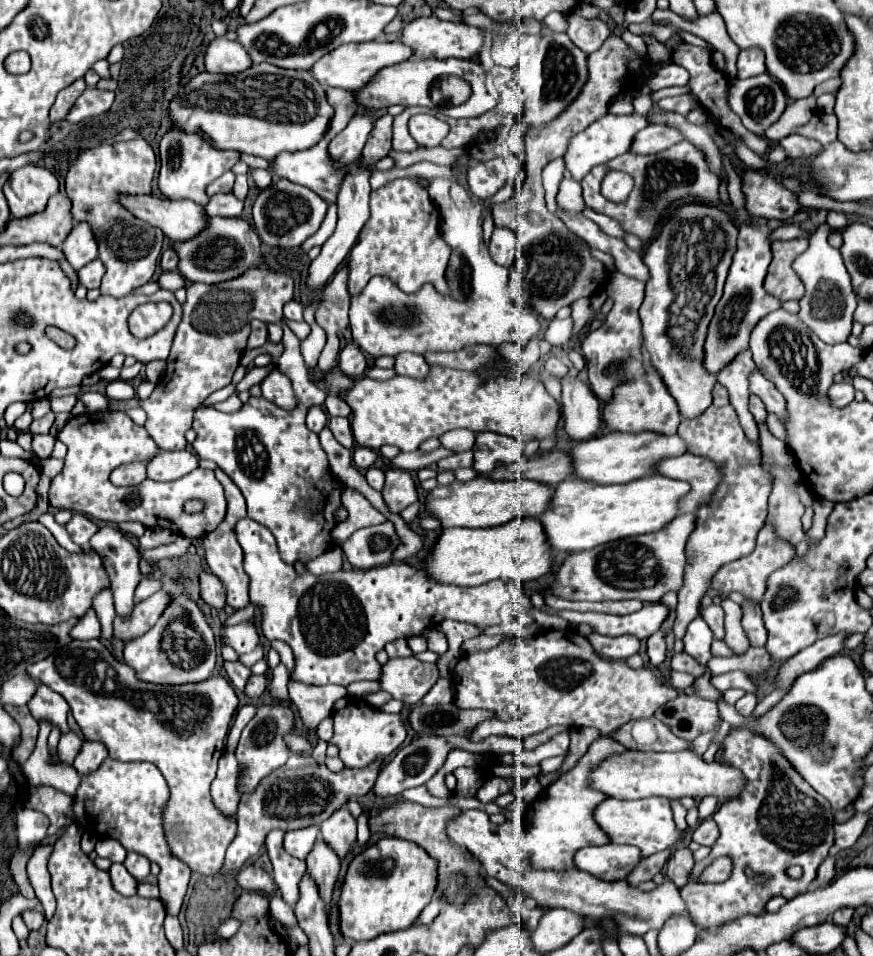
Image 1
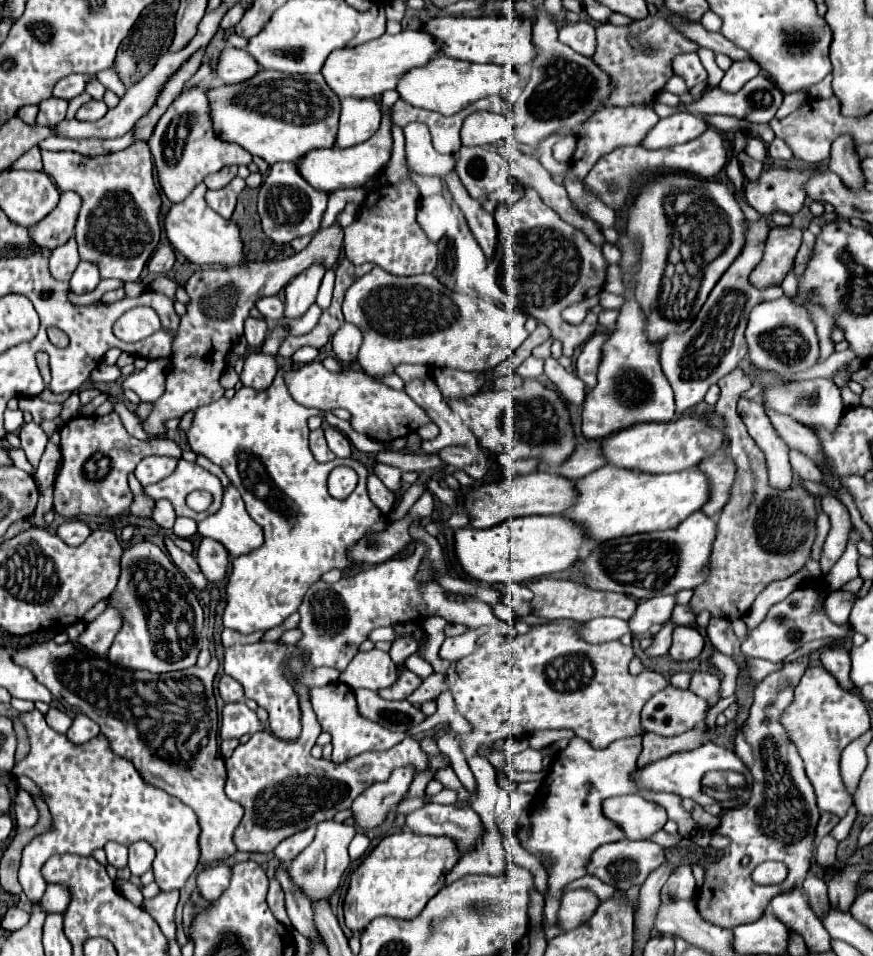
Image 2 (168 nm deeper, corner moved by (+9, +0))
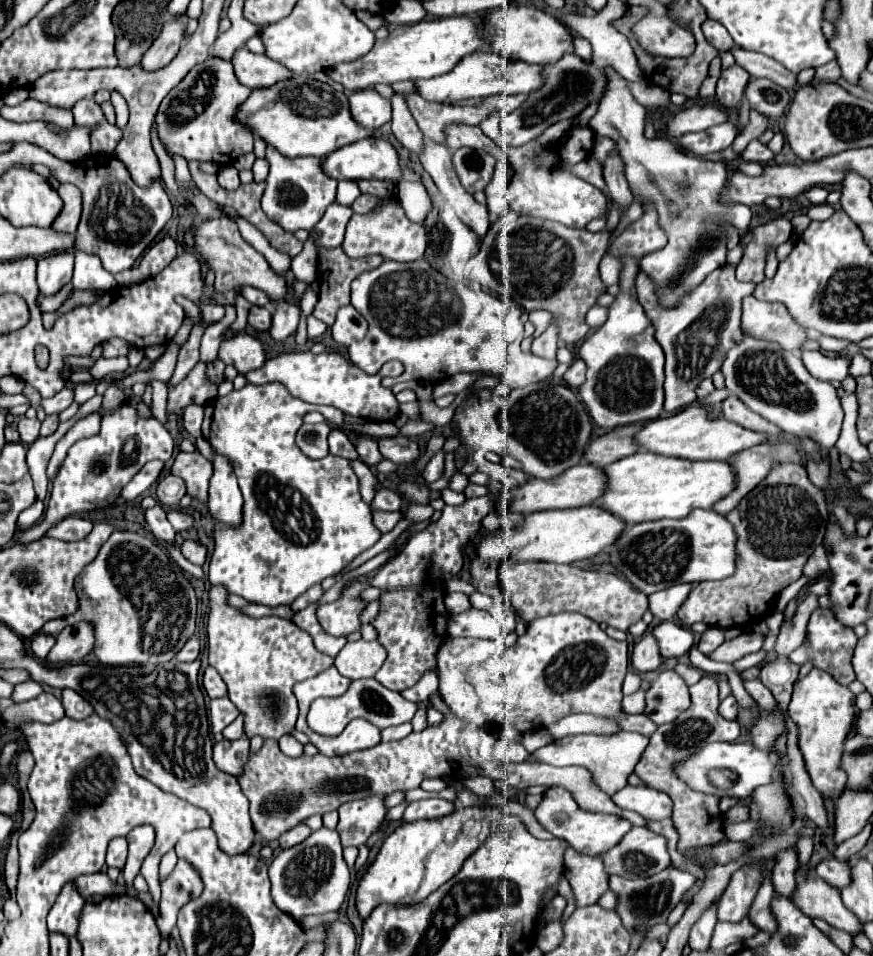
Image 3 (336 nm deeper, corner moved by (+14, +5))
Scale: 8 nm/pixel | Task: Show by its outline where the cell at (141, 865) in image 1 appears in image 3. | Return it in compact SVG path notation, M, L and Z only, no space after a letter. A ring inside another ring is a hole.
M140 825L140 827L134 827L130 833L128 833L128 861L122 869L124 873L124 885L126 885L126 895L134 897L138 895L136 889L134 889L134 879L142 867L142 861L146 859L146 855L150 853L150 849L154 847L154 827L152 825Z

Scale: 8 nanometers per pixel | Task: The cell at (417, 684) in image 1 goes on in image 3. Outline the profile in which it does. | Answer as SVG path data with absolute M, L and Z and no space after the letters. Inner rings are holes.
M378 641L346 643L334 659L334 667L348 679L374 677L386 659L386 649Z

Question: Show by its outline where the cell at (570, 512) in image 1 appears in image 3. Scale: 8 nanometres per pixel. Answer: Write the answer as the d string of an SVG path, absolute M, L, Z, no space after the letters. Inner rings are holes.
M638 451L630 457L606 467L608 489L598 505L610 509L626 523L682 519L694 509L712 509L714 503L734 491L734 471L726 461L690 461L680 457L666 457L650 451Z

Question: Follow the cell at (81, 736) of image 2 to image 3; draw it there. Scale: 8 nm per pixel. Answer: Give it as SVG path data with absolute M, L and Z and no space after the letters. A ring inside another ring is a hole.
M72 689L62 691L62 705L66 709L66 715L74 717L74 719L86 719L86 717L90 717L90 713L94 713L92 705L80 693L76 693Z

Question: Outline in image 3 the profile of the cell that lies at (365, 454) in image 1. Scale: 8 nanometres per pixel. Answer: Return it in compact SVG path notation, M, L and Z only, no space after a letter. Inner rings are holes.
M404 435L382 437L382 439L378 439L378 443L380 443L380 453L382 453L382 457L390 459L390 461L396 463L396 465L412 463L412 461L416 461L416 457L418 457L418 453L420 453L420 451L418 451L418 445L416 445L412 439L404 437Z

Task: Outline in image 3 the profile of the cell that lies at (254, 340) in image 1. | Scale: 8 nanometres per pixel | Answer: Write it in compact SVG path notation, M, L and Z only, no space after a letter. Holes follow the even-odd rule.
M250 307L250 315L248 315L248 323L256 329L256 331L268 331L270 323L272 323L272 313L268 307Z

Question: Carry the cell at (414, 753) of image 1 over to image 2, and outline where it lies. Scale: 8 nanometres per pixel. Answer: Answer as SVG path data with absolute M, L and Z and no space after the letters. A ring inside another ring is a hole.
M401 766L395 768L385 782L371 784L363 794L353 800L353 816L361 828L375 828L379 826L385 816L397 806L401 796L409 790L411 782L415 780L417 770L415 766Z

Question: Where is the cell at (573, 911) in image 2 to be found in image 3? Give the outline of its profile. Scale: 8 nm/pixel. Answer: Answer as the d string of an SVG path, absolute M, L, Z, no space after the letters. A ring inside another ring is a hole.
M566 851L566 879L572 885L576 905L594 905L608 891L608 873L604 871L602 857L590 857L574 851Z

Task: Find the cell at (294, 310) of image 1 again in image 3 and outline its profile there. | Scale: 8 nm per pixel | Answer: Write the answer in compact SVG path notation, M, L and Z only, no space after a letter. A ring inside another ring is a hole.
M242 287L242 297L248 299L252 305L268 305L270 301L266 301L266 295L264 293L258 293L258 289L250 289L250 287Z

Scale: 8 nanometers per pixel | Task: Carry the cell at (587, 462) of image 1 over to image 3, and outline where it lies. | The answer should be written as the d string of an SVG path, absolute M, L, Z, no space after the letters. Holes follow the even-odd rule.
M690 405L690 407L682 409L678 415L654 419L654 421L646 423L644 429L636 435L636 441L646 451L668 455L668 457L682 457L682 459L690 459L690 461L706 461L706 459L726 461L732 455L736 455L738 451L760 445L766 439L768 439L766 433L750 431L728 419L714 417L702 405Z

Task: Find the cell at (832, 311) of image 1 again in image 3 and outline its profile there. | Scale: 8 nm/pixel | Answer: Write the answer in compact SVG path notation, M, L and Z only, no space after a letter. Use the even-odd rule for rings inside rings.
M818 351L802 353L804 367L816 377L824 381L842 381L849 376L850 360L844 357L826 357Z

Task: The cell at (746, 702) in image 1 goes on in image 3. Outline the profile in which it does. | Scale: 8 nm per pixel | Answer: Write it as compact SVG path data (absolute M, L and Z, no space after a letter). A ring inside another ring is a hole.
M728 695L728 697L720 703L720 715L722 715L724 719L736 719L736 715L738 715L738 703L736 703L736 699L734 699L732 695Z

